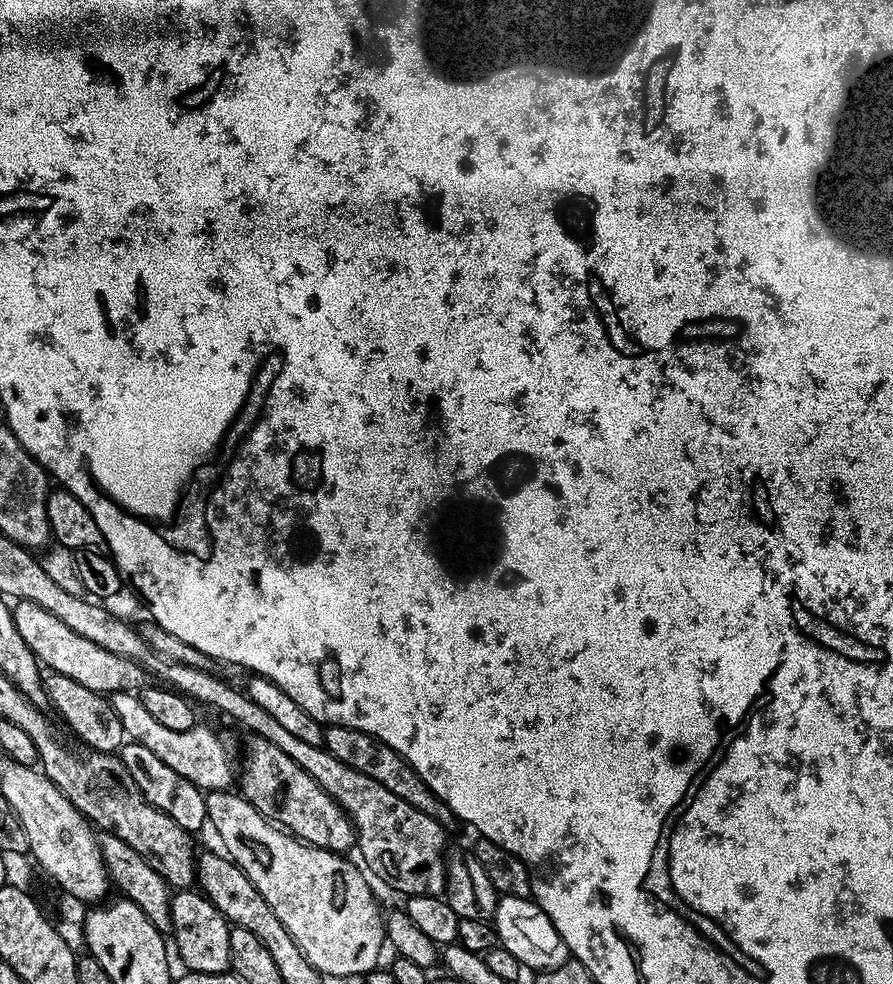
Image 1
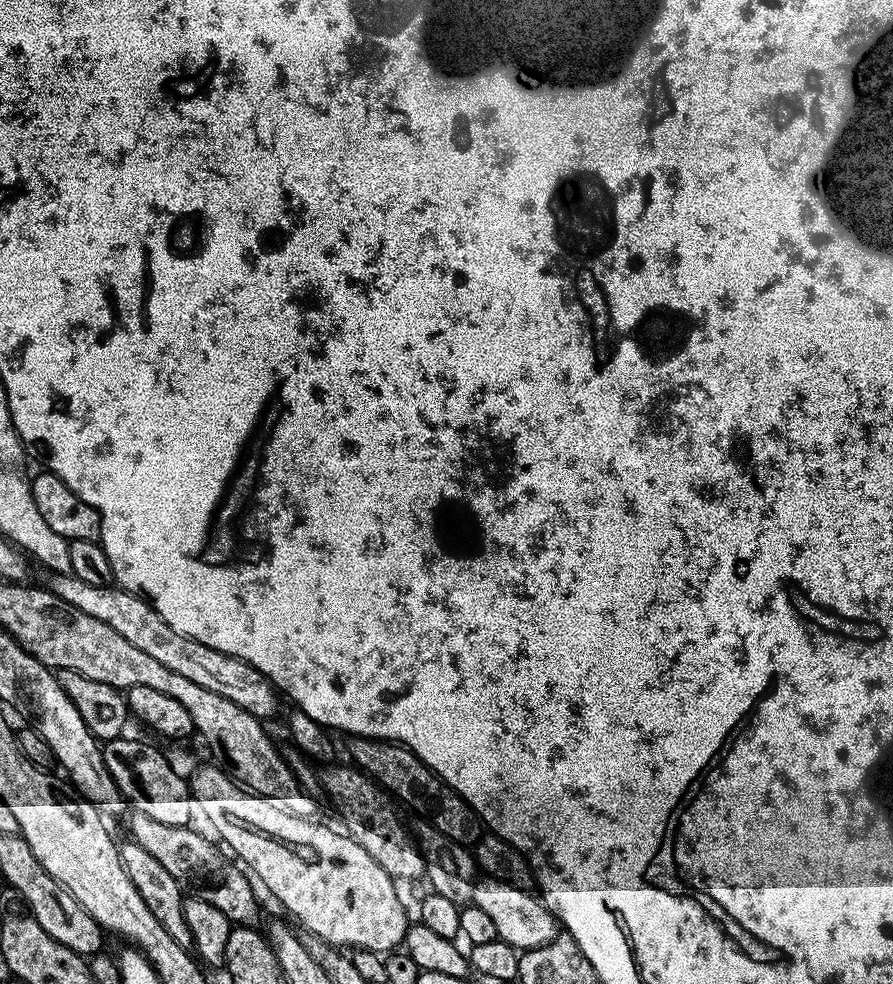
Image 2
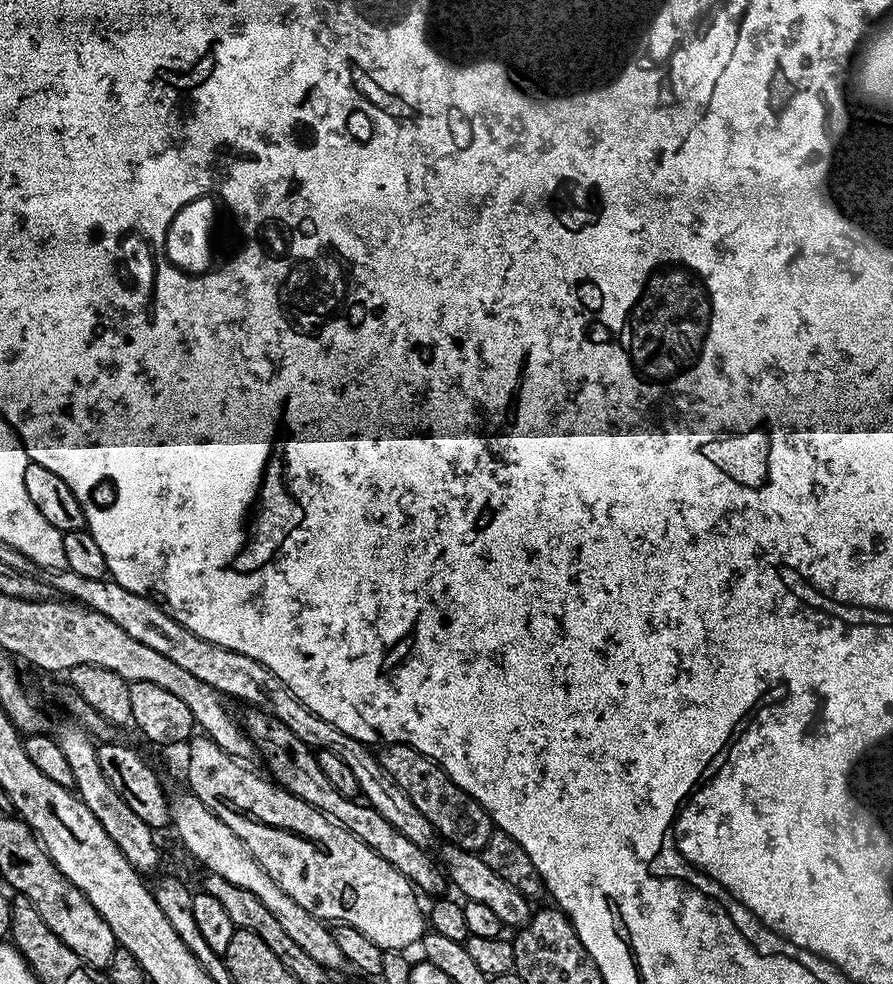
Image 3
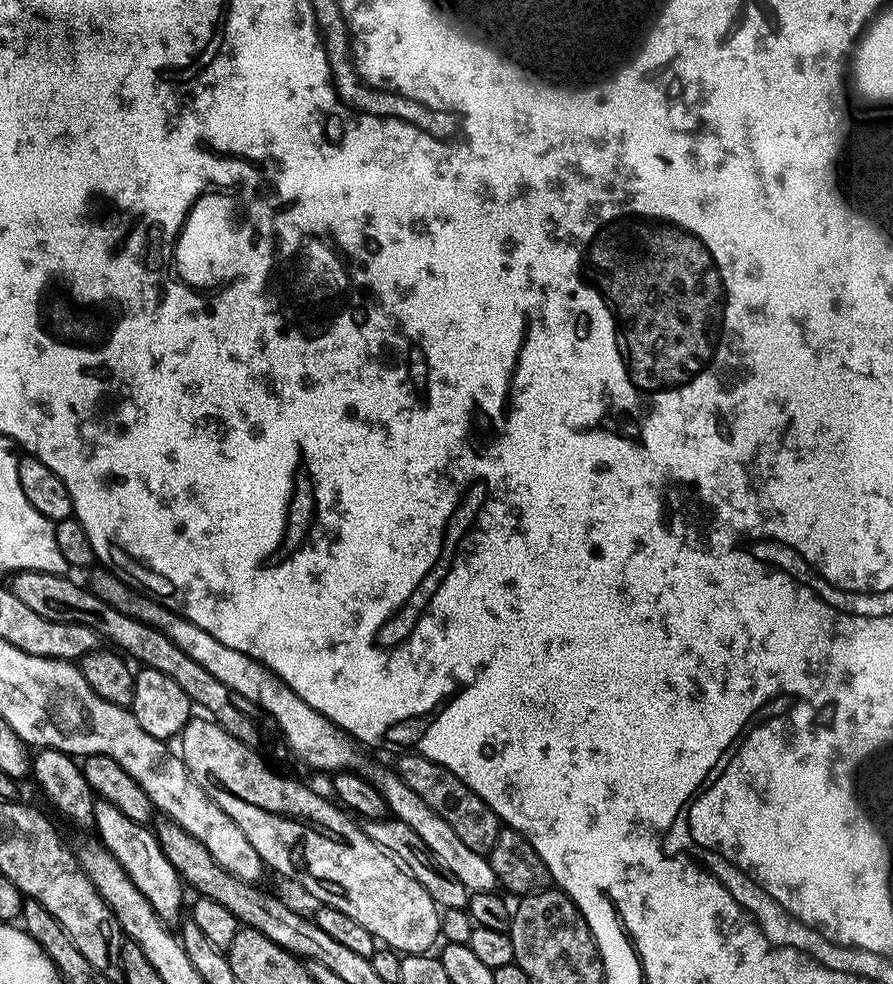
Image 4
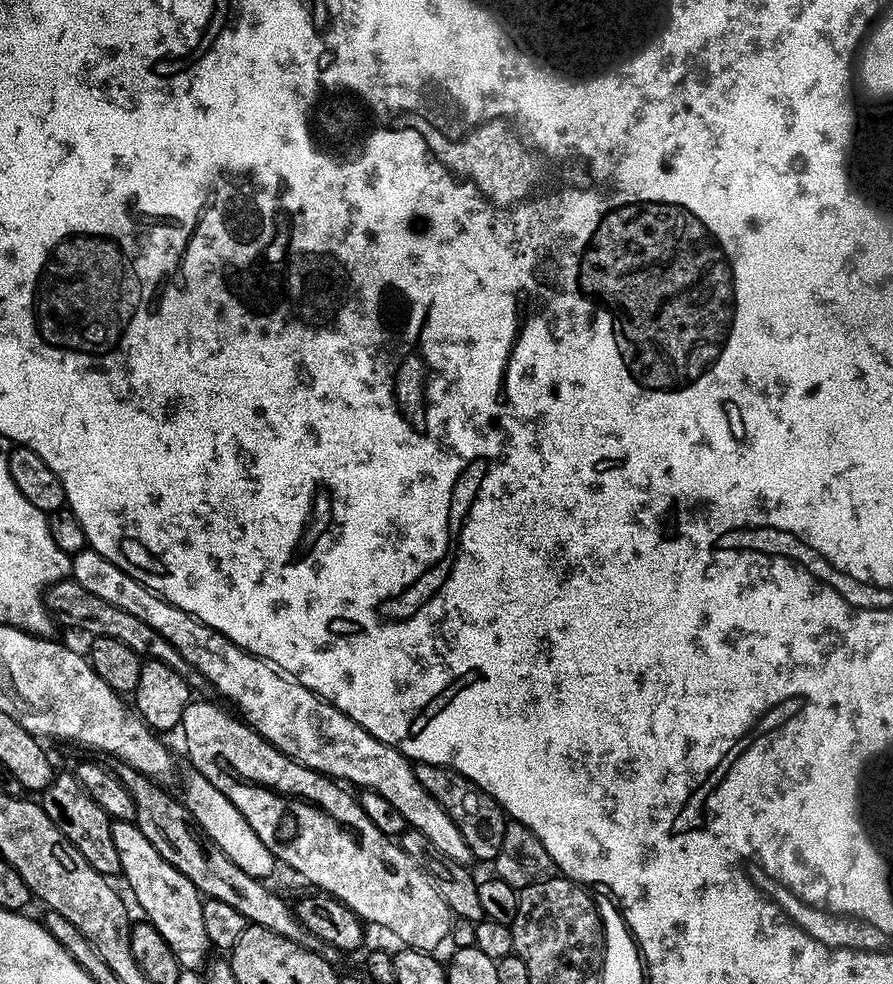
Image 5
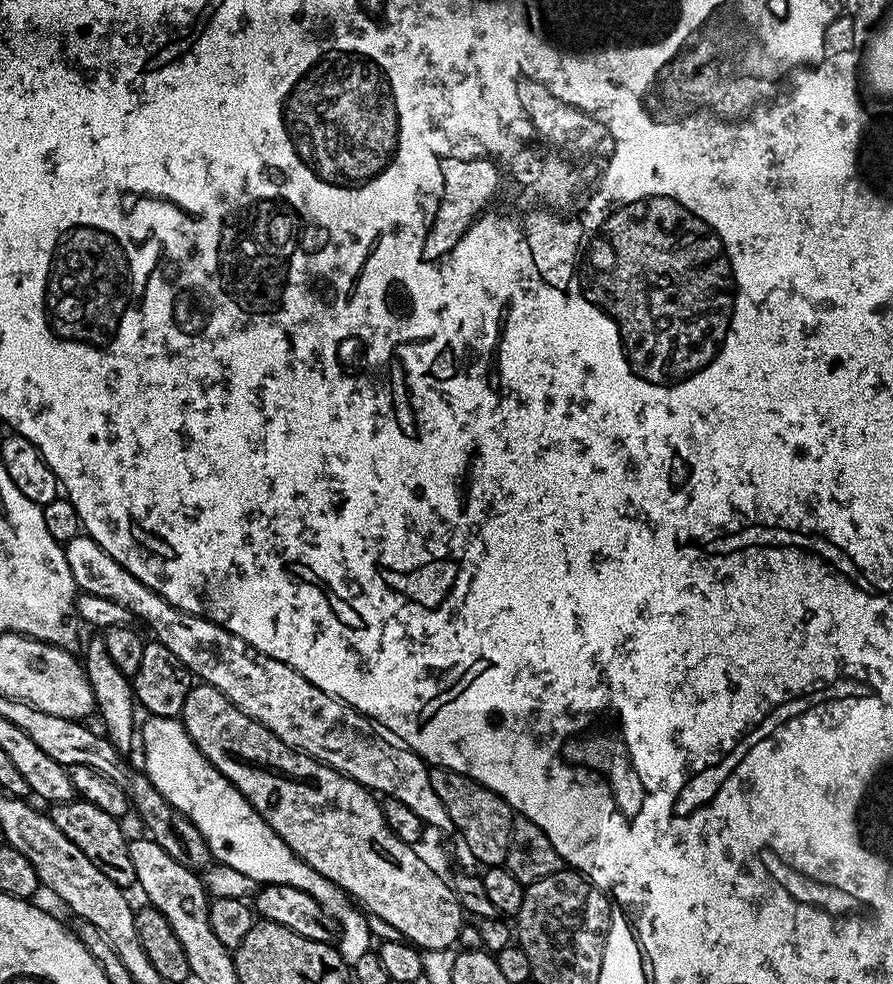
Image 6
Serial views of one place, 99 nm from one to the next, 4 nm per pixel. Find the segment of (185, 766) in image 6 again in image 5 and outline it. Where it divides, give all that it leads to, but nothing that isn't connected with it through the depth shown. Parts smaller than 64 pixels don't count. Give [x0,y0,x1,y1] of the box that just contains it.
[182,770,278,878]

